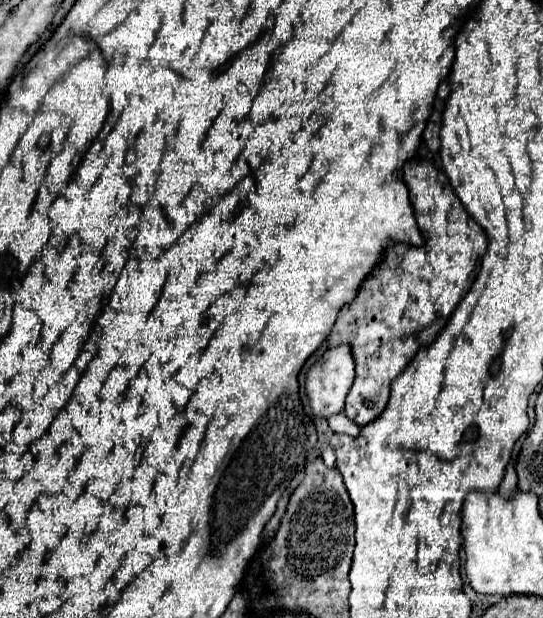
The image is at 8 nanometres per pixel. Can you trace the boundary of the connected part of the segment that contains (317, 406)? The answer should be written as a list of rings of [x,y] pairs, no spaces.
[[[337,345],[333,349],[327,349],[325,355],[315,361],[315,365],[307,371],[307,377],[305,377],[305,391],[307,391],[313,415],[327,419],[331,415],[341,413],[345,407],[345,397],[347,397],[353,381],[355,381],[355,365],[353,365],[349,347]]]

